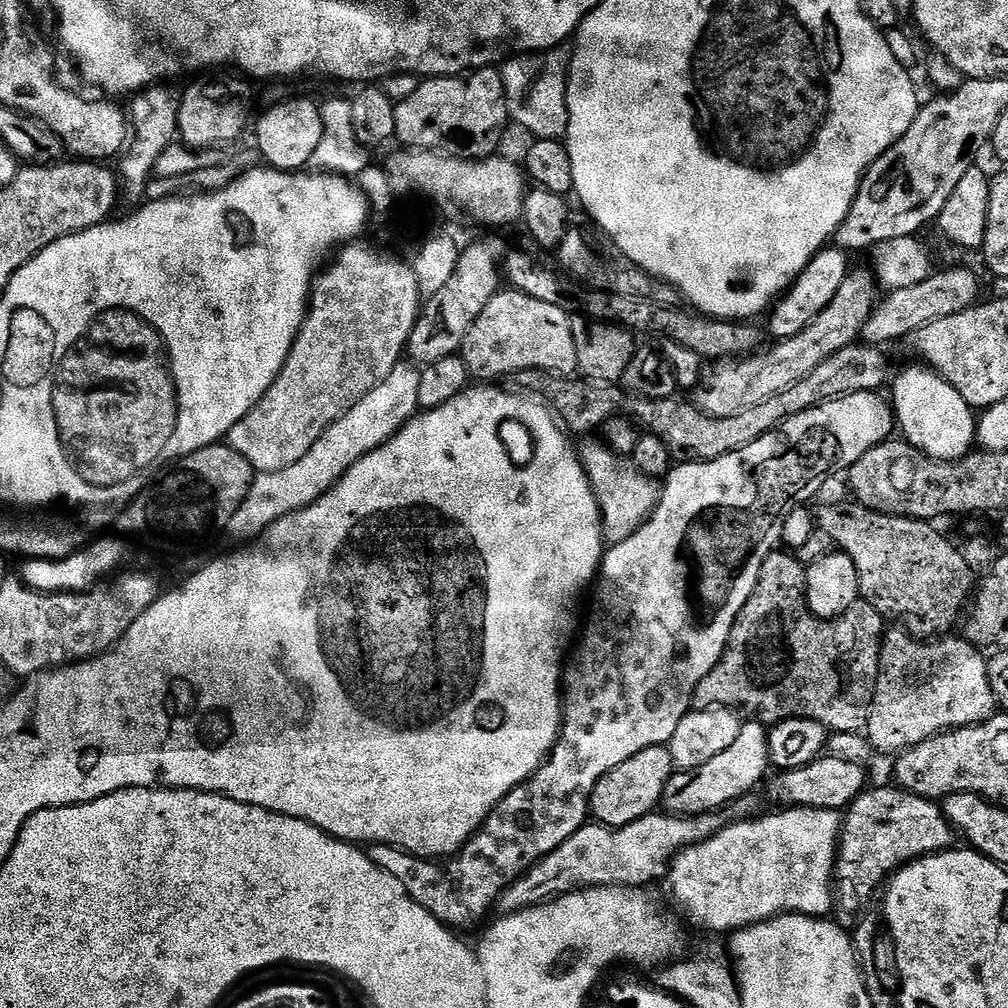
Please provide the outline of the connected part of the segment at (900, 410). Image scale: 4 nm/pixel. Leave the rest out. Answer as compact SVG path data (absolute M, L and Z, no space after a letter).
M927 366L908 368L895 373L896 389L890 396L894 409L894 420L902 431L903 439L920 452L935 460L963 460L974 448L974 429L978 423L977 413L972 405L943 380L940 375Z

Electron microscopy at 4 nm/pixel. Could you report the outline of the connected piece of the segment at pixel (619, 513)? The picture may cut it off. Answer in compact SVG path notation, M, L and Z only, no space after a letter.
M588 434L578 444L578 455L592 487L592 493L600 507L600 519L604 525L604 539L609 545L622 542L644 525L648 515L656 507L658 484L653 477L644 476L627 459L610 450L604 441Z

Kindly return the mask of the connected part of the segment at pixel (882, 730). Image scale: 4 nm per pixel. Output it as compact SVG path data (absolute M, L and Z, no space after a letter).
M903 630L895 631L889 631L880 645L880 669L872 704L868 708L866 737L877 753L899 754L938 732L983 724L994 715L998 705L994 690L990 690L988 660L977 645L956 634L926 641L915 639Z

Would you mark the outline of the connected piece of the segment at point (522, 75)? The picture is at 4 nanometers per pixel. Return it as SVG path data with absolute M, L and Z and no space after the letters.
M563 47L548 52L516 54L502 64L504 89L511 123L521 124L530 137L557 140L568 130L568 65L570 56Z

